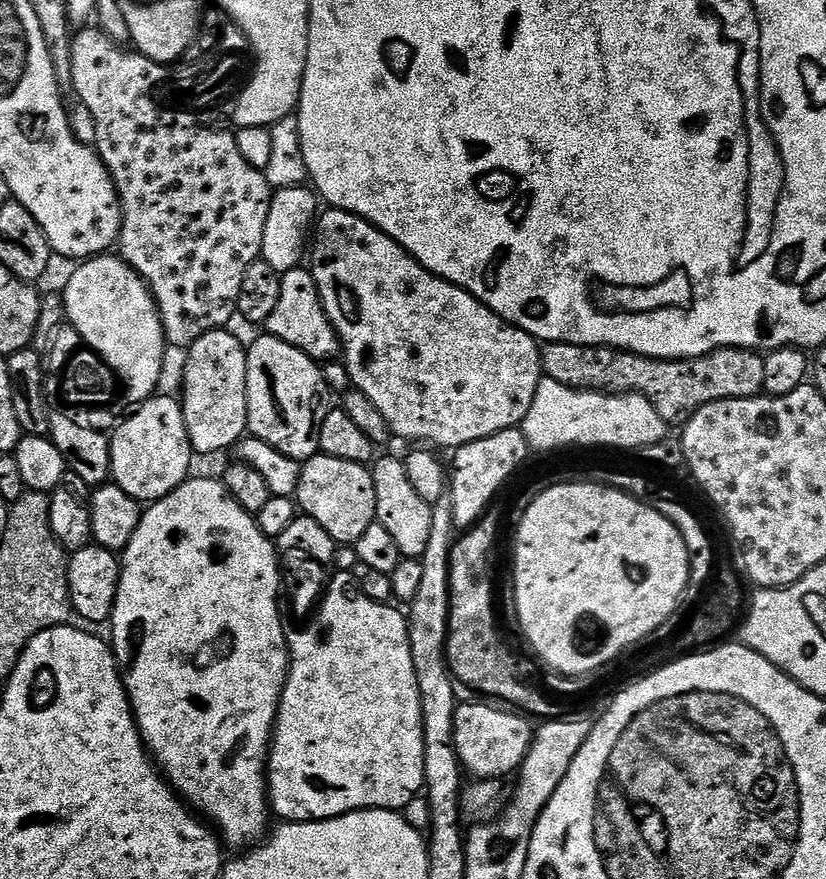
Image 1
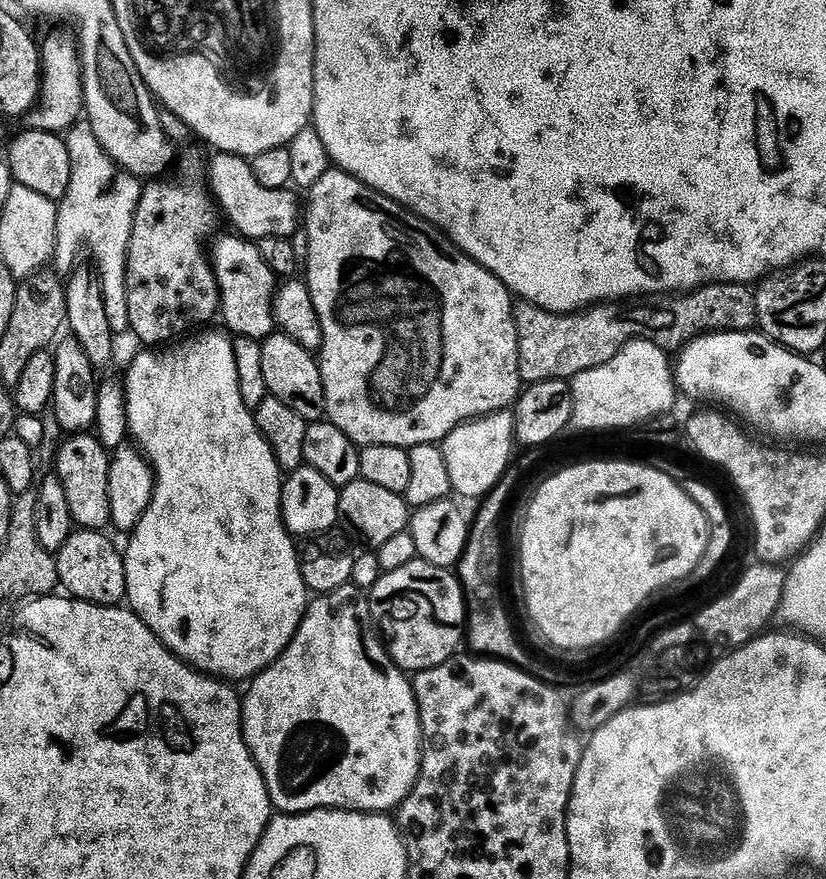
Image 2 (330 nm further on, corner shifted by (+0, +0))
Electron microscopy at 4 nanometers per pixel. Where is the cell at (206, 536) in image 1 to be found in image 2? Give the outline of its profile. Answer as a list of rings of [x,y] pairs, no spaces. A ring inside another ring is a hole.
[[[223,331],[207,332],[200,334],[205,336],[197,340],[188,338],[167,350],[144,350],[129,366],[128,380],[123,381],[124,397],[128,403],[128,431],[156,473],[156,493],[152,495],[152,504],[146,514],[142,514],[142,522],[138,522],[136,529],[127,537],[128,549],[125,547],[122,552],[126,574],[126,604],[176,657],[191,668],[225,682],[248,682],[264,672],[286,650],[286,646],[290,646],[308,611],[310,593],[302,578],[297,541],[284,525],[284,512],[280,508],[280,499],[284,493],[280,467],[272,448],[258,430],[253,409],[242,402],[242,390],[238,390],[238,366],[234,362],[232,340]]]

